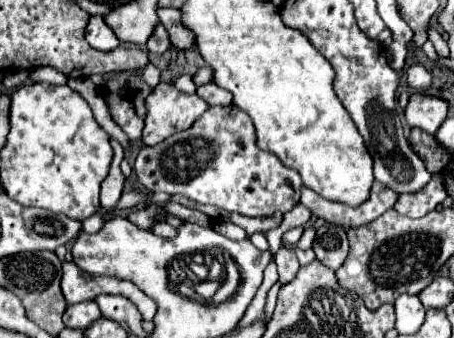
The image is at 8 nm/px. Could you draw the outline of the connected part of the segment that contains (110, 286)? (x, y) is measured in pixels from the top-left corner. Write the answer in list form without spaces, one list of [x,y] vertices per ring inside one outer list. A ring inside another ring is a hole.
[[[64,263],[62,293],[68,305],[96,299],[100,293],[122,293],[136,303],[146,321],[152,321],[156,315],[154,299],[146,297],[138,287],[134,287],[132,281],[122,281],[114,277],[94,277],[78,269],[74,263]]]

